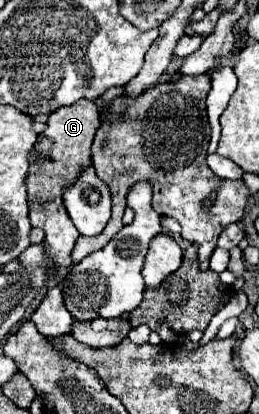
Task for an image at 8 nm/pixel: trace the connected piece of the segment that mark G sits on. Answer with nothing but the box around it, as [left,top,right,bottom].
[26,99,100,279]

